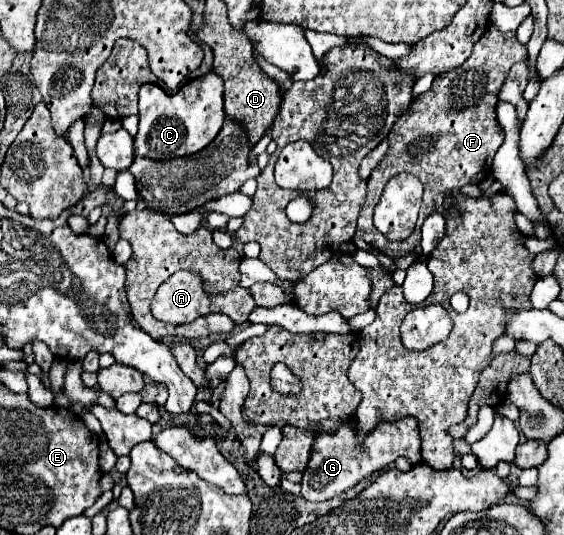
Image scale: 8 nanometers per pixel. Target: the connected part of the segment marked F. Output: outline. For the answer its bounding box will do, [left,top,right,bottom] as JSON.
[353,25,527,273]

